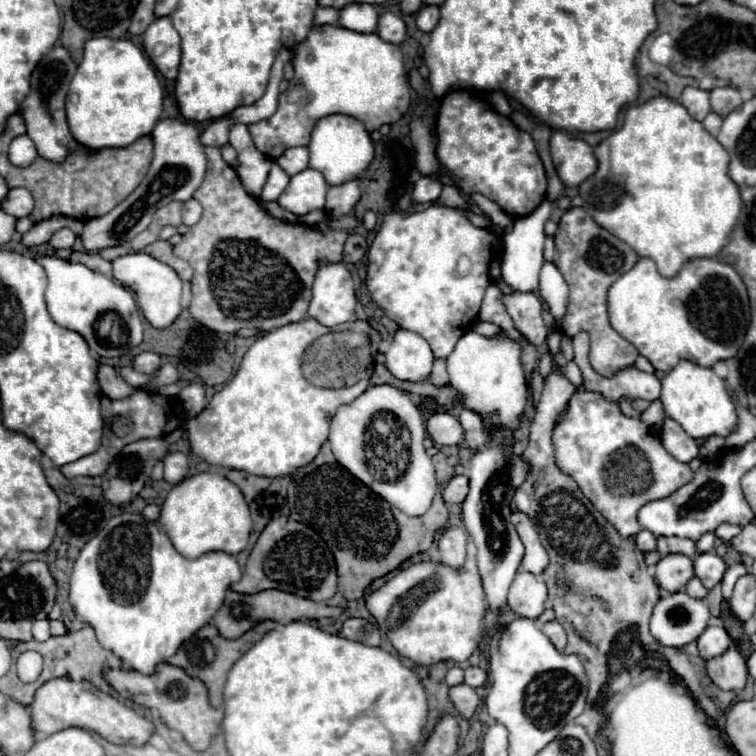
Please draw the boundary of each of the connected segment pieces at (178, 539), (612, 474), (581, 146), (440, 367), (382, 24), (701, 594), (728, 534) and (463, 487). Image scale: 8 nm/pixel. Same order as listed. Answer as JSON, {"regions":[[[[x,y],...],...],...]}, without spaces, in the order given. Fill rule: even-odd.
{"regions":[[[[200,472],[176,484],[162,504],[158,522],[186,558],[198,558],[212,550],[238,554],[246,548],[252,530],[250,506],[242,490],[220,472]]],[[[576,392],[572,396],[552,440],[558,468],[576,480],[582,494],[622,538],[630,538],[642,530],[638,526],[638,510],[646,502],[668,498],[694,478],[692,468],[674,460],[640,418],[624,416],[618,404],[594,392]]],[[[562,130],[552,132],[550,154],[556,172],[566,186],[582,184],[598,166],[592,148],[584,140],[572,138]]],[[[436,360],[434,362],[434,370],[428,378],[432,384],[436,386],[442,386],[442,384],[448,384],[448,374],[446,374],[446,362],[444,360]]],[[[384,12],[380,18],[378,18],[378,30],[376,34],[386,40],[386,42],[392,42],[392,44],[400,44],[406,36],[406,24],[400,16],[392,14],[392,12]]],[[[692,578],[692,580],[686,584],[684,592],[690,594],[692,598],[702,598],[702,600],[706,600],[706,596],[708,596],[708,590],[702,586],[702,582],[700,582],[698,578]]],[[[720,524],[716,530],[716,536],[722,538],[724,542],[730,542],[734,536],[738,536],[742,530],[742,526],[732,526],[732,524]]],[[[454,476],[442,490],[442,498],[448,504],[464,502],[466,494],[468,494],[468,478],[466,476]]]]}

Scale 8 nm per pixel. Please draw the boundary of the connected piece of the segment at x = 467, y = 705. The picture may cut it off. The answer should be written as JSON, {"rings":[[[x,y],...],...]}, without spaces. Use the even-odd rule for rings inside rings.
{"rings":[[[458,684],[458,686],[452,686],[450,688],[450,700],[454,702],[456,710],[460,712],[462,718],[470,720],[480,704],[480,696],[476,694],[474,688],[466,686],[466,684]]]}

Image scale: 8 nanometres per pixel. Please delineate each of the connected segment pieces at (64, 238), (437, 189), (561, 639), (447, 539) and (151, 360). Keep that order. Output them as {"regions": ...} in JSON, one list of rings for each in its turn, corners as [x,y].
{"regions":[[[[60,228],[52,238],[50,238],[52,248],[72,248],[74,246],[74,232],[70,228]]],[[[422,176],[414,186],[414,200],[420,204],[434,202],[442,192],[442,182],[438,182],[432,176]]],[[[556,620],[546,622],[546,624],[542,626],[542,632],[550,638],[550,642],[554,644],[554,648],[556,648],[558,652],[564,652],[564,646],[566,646],[566,632],[564,632],[564,628],[562,628]]],[[[448,528],[444,530],[438,548],[440,548],[440,556],[442,556],[442,564],[450,566],[454,570],[462,570],[464,560],[466,560],[466,542],[468,542],[468,534],[464,528]]],[[[140,352],[134,358],[134,370],[142,372],[142,374],[154,374],[158,370],[158,366],[162,364],[160,356],[154,352]]]]}

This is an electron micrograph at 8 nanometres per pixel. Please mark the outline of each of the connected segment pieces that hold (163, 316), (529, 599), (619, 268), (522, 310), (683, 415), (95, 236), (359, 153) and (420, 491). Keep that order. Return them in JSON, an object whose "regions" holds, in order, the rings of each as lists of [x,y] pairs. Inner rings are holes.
{"regions":[[[[134,252],[134,254],[118,256],[116,260],[112,260],[112,268],[114,268],[112,270],[114,278],[122,286],[128,286],[136,294],[136,302],[138,302],[142,314],[146,316],[146,320],[154,328],[166,328],[166,326],[170,326],[176,320],[176,316],[182,310],[182,306],[180,306],[182,280],[178,278],[178,274],[170,266],[166,266],[164,262],[152,258],[150,254]]],[[[520,570],[508,594],[510,610],[514,610],[518,616],[534,620],[544,612],[546,600],[548,600],[548,588],[544,580],[538,578],[536,574]]],[[[570,208],[562,216],[554,240],[556,240],[554,264],[560,268],[570,288],[568,308],[562,318],[562,332],[574,336],[580,330],[586,330],[590,334],[590,360],[594,370],[602,376],[612,376],[614,372],[632,366],[638,358],[638,350],[620,334],[610,330],[606,312],[606,292],[614,280],[618,280],[636,264],[638,260],[636,252],[628,244],[612,236],[608,230],[600,228],[582,208]]],[[[510,292],[502,298],[516,330],[532,344],[544,344],[548,329],[542,317],[543,303],[537,293]]],[[[682,360],[662,378],[660,400],[664,404],[664,412],[674,418],[692,438],[708,438],[712,434],[728,436],[738,422],[734,402],[726,390],[724,380],[716,376],[712,368],[702,368],[686,360]]],[[[180,118],[160,120],[150,136],[154,140],[154,158],[142,184],[112,212],[84,222],[82,242],[88,252],[130,242],[136,234],[148,228],[158,208],[170,202],[184,202],[192,198],[194,190],[202,184],[206,174],[206,156],[204,156],[204,146],[198,140],[200,128],[196,124],[184,122]]],[[[330,114],[316,122],[308,144],[308,152],[310,152],[310,168],[322,172],[328,186],[340,186],[350,180],[358,180],[362,172],[370,166],[370,162],[374,160],[374,142],[358,118],[344,114]]],[[[370,386],[362,396],[358,396],[354,402],[340,406],[336,414],[330,420],[330,448],[336,456],[336,460],[350,470],[358,480],[362,480],[368,488],[372,488],[376,494],[380,494],[386,502],[400,508],[408,516],[422,516],[432,506],[434,494],[438,490],[436,486],[436,474],[434,464],[424,448],[426,438],[426,426],[424,418],[418,410],[418,406],[404,394],[402,390],[394,386]]]]}

